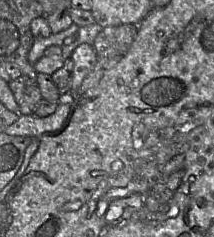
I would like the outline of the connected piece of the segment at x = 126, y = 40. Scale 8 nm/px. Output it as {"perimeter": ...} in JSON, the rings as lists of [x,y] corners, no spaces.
{"perimeter":[[[123,24],[105,27],[94,40],[93,47],[98,58],[123,56],[136,37],[138,25]]]}

